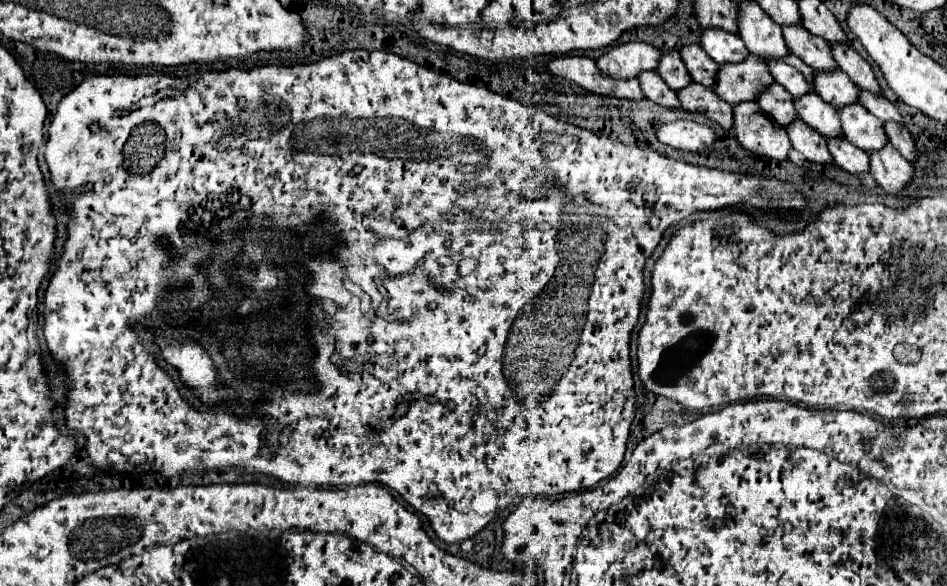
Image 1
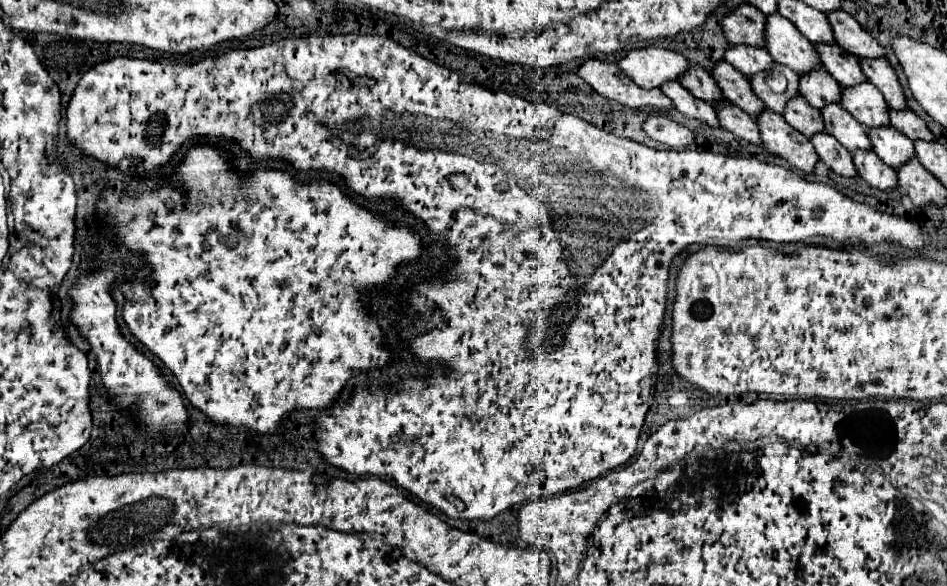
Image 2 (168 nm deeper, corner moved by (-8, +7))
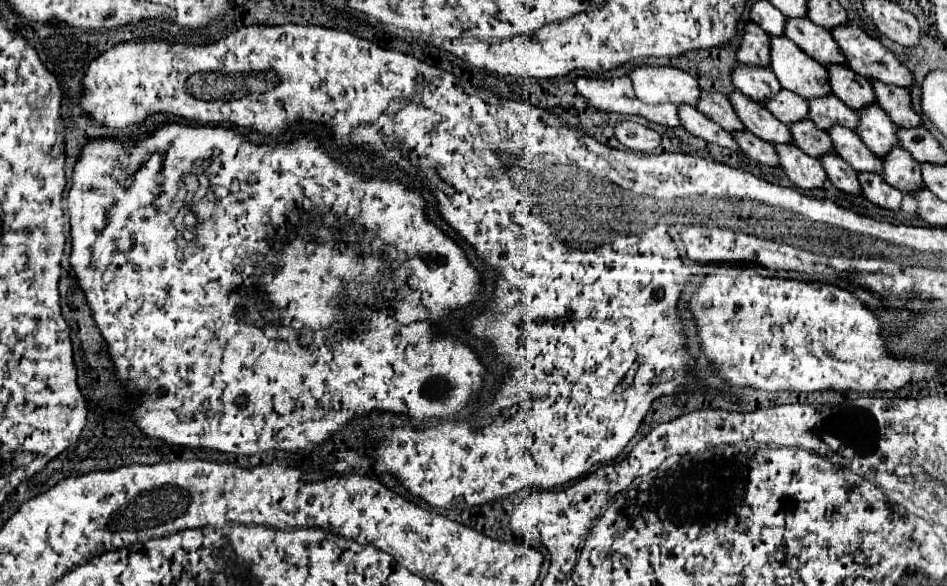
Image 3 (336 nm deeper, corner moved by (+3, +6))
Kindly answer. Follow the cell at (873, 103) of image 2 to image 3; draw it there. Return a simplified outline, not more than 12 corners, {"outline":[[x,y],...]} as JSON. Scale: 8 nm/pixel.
{"outline":[[877,106],[857,110],[857,136],[877,156],[899,144],[897,126]]}

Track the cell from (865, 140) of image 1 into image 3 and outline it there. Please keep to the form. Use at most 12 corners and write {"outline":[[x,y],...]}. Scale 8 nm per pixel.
{"outline":[[901,146],[883,162],[883,180],[903,194],[923,186],[919,162]]}

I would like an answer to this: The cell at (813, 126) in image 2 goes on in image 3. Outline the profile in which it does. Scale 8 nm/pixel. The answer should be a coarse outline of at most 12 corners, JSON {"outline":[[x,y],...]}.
{"outline":[[803,118],[791,122],[793,142],[819,158],[833,150],[829,134]]}

